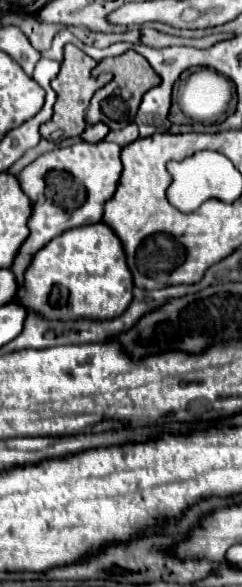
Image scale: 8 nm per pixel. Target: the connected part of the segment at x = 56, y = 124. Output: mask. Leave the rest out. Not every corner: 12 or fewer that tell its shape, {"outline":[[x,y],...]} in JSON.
{"outline":[[68,44],[52,88],[46,140],[80,136],[84,114],[112,74],[92,76],[96,60]]}

